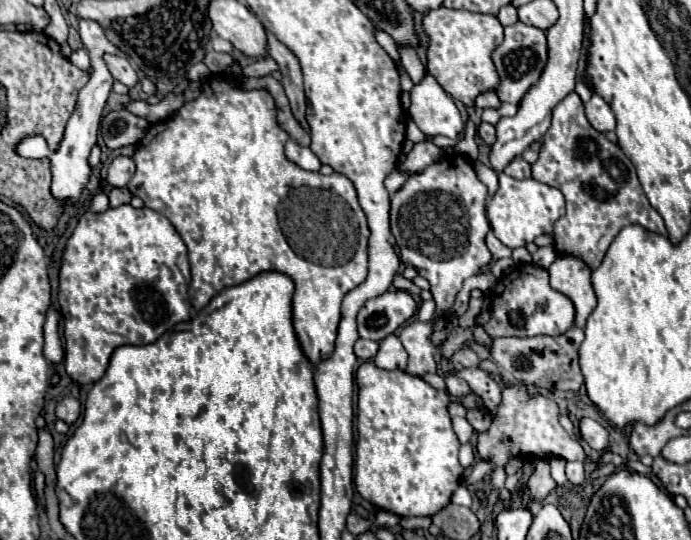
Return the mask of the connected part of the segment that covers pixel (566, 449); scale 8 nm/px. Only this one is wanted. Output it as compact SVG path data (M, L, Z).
M523 386L503 388L503 400L501 400L497 416L493 418L493 424L491 424L489 432L479 434L479 438L477 438L479 458L491 458L497 464L497 470L491 472L491 480L493 480L495 488L499 488L499 490L503 488L505 478L507 478L503 466L507 464L507 460L511 456L537 456L537 454L543 454L547 458L561 456L565 460L581 460L585 464L603 464L603 466L613 464L615 468L621 466L619 454L615 454L611 450L607 450L597 462L587 458L587 454L585 454L579 442L575 440L571 442L571 438L567 436L565 430L555 428L555 426L559 426L557 416L559 416L559 408L557 408L557 404L553 400L549 400L545 396L529 398L529 392Z

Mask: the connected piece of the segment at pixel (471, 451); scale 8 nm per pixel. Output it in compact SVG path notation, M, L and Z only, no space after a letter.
M471 442L461 444L461 450L459 450L459 462L461 462L463 468L473 466L473 462L475 462L475 446L473 446Z

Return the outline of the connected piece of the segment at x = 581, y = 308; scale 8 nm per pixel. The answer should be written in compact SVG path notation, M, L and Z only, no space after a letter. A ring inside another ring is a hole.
M559 252L549 266L551 286L563 292L575 304L575 326L585 326L587 316L595 308L595 290L591 286L591 268L575 254Z

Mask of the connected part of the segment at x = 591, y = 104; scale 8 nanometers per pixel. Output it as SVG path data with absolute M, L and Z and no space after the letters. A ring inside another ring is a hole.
M593 94L593 98L585 104L585 114L595 130L599 132L615 130L615 114L601 96Z

